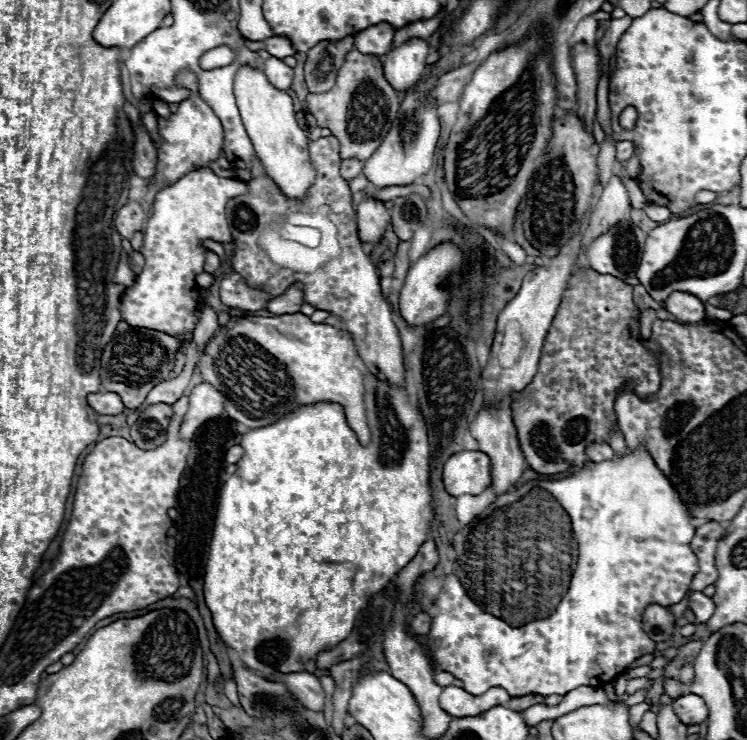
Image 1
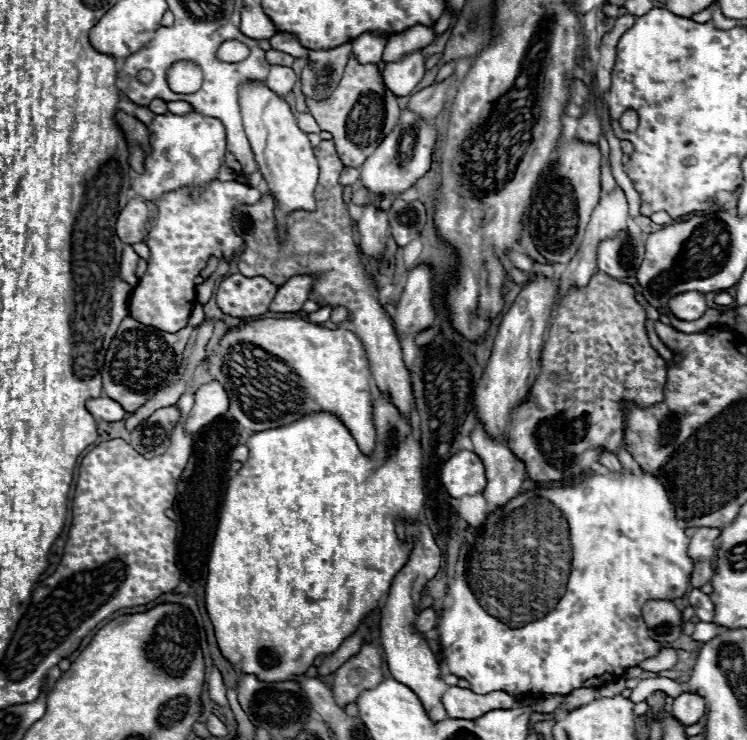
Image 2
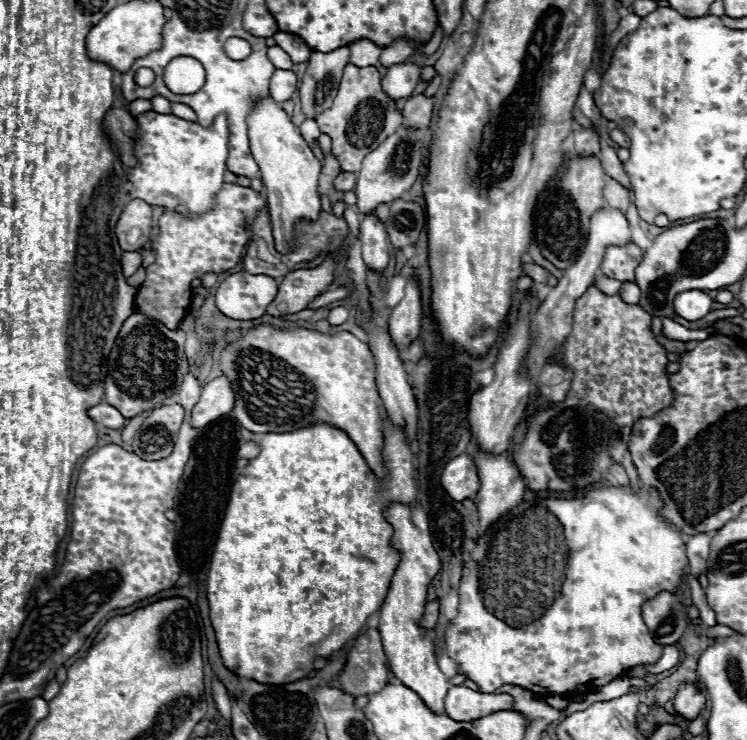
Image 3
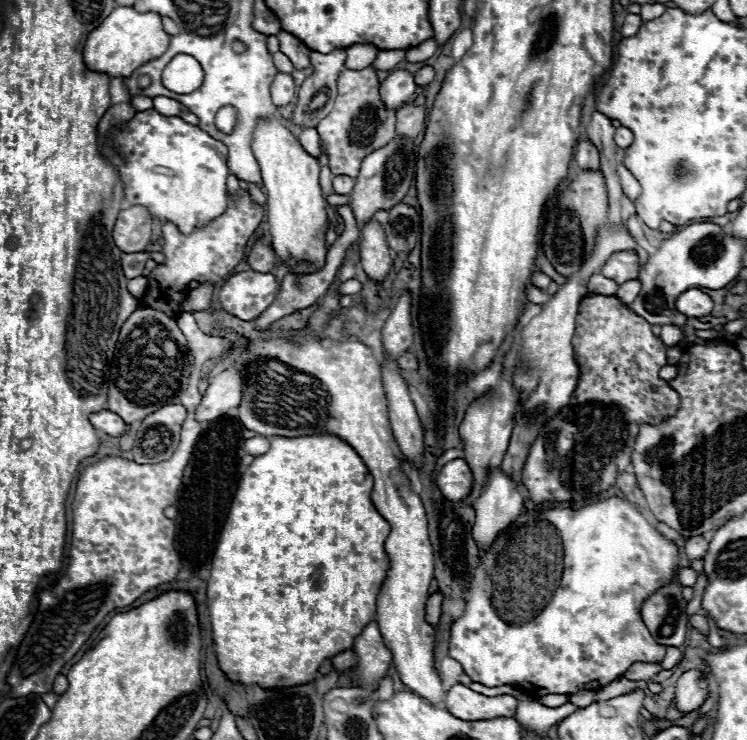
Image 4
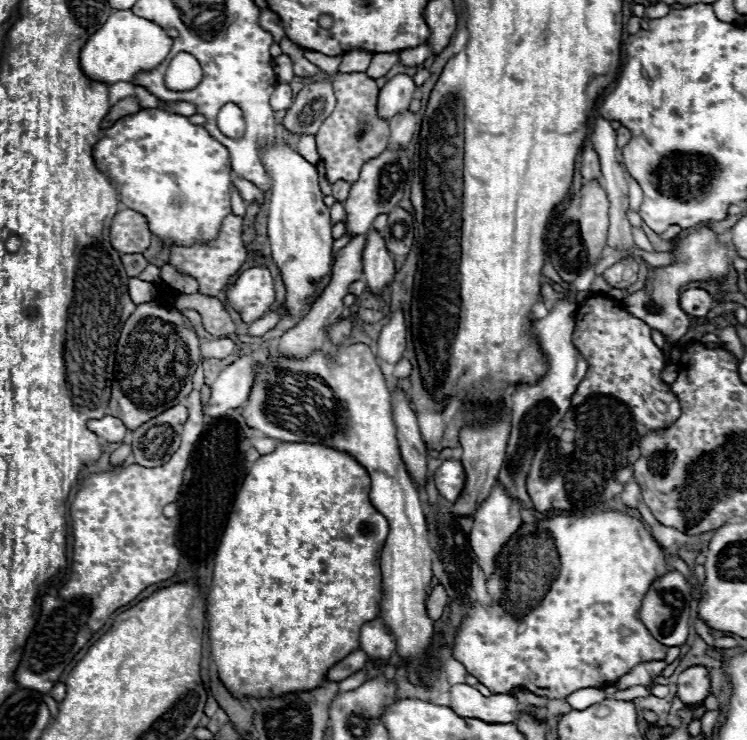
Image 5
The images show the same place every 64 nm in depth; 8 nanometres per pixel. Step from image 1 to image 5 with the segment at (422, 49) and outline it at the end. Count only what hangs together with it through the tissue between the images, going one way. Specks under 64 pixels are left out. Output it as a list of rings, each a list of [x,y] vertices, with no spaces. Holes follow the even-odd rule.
[[[398,74],[392,80],[384,84],[378,96],[378,116],[384,120],[390,120],[392,116],[400,114],[402,110],[408,110],[412,98],[414,98],[416,86],[412,78]]]

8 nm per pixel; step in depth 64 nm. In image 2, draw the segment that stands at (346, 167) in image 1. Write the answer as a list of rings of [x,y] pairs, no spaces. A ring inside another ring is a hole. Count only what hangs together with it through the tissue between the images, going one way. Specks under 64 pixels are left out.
[[[344,168],[340,174],[340,184],[342,186],[354,186],[358,182],[358,178],[360,178],[358,168]]]

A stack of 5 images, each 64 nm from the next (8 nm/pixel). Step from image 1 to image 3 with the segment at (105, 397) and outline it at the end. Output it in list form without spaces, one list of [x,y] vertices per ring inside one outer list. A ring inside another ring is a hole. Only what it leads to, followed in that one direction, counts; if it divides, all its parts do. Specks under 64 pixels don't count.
[[[102,402],[102,404],[94,406],[94,408],[90,408],[90,410],[88,410],[88,416],[90,416],[96,424],[102,424],[102,426],[106,426],[106,428],[110,428],[110,430],[122,430],[122,428],[126,426],[124,416],[122,416],[114,406],[110,406],[110,404],[106,404],[106,402]]]

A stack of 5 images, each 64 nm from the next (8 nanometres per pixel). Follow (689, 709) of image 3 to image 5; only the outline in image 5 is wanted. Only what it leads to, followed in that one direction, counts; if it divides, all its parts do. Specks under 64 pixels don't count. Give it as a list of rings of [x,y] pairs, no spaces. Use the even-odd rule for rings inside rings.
[[[690,666],[678,676],[678,696],[686,706],[698,706],[710,694],[710,674],[704,666]]]

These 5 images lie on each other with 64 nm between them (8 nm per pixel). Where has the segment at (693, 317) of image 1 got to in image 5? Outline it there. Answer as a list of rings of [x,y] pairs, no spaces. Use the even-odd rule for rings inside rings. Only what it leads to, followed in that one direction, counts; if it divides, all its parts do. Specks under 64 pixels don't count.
[[[688,288],[680,294],[680,306],[690,316],[706,316],[714,308],[714,298],[702,288]]]

